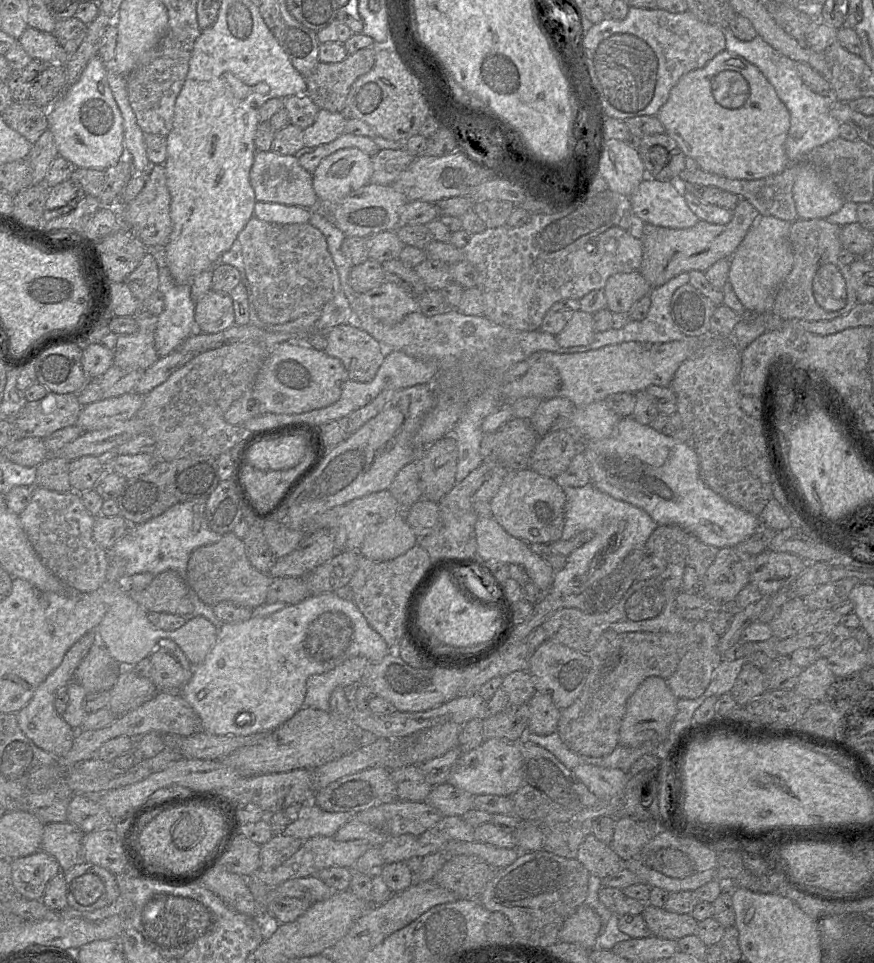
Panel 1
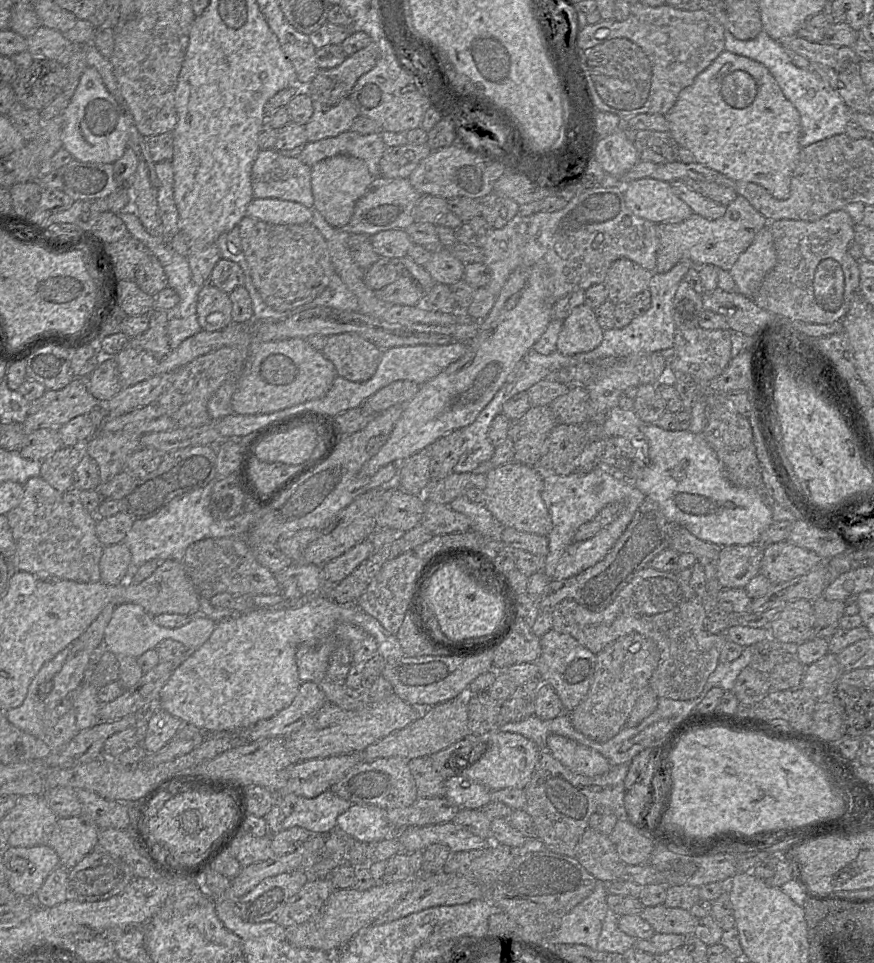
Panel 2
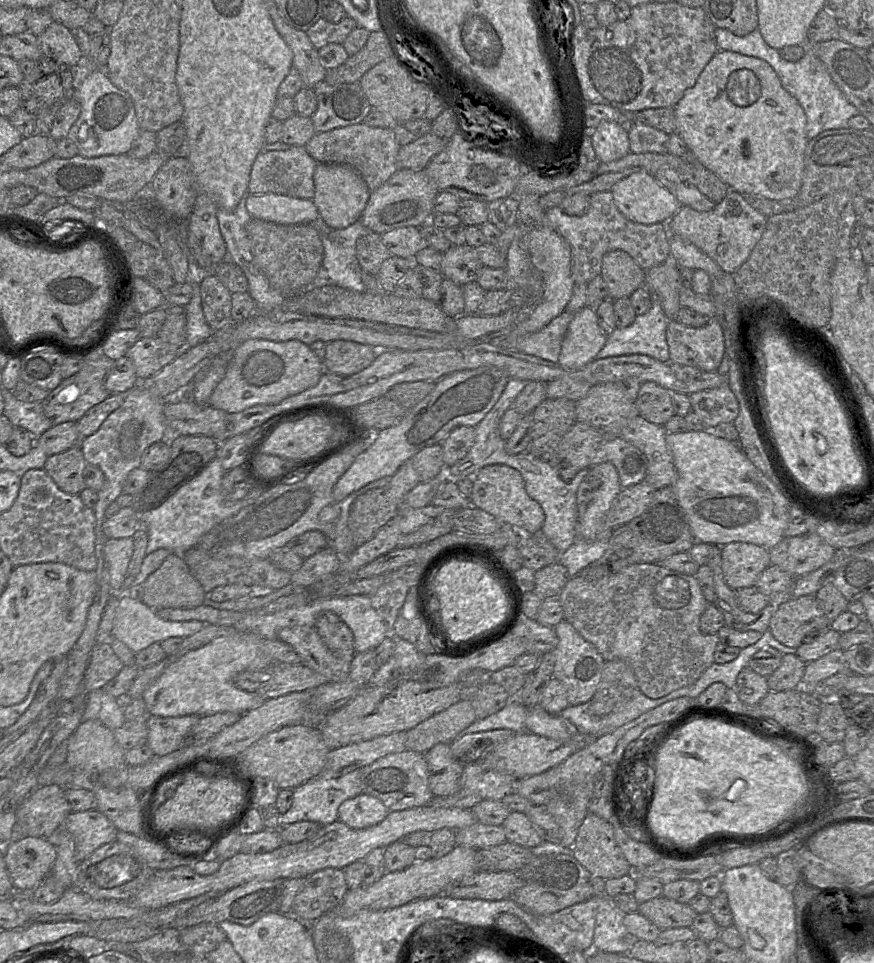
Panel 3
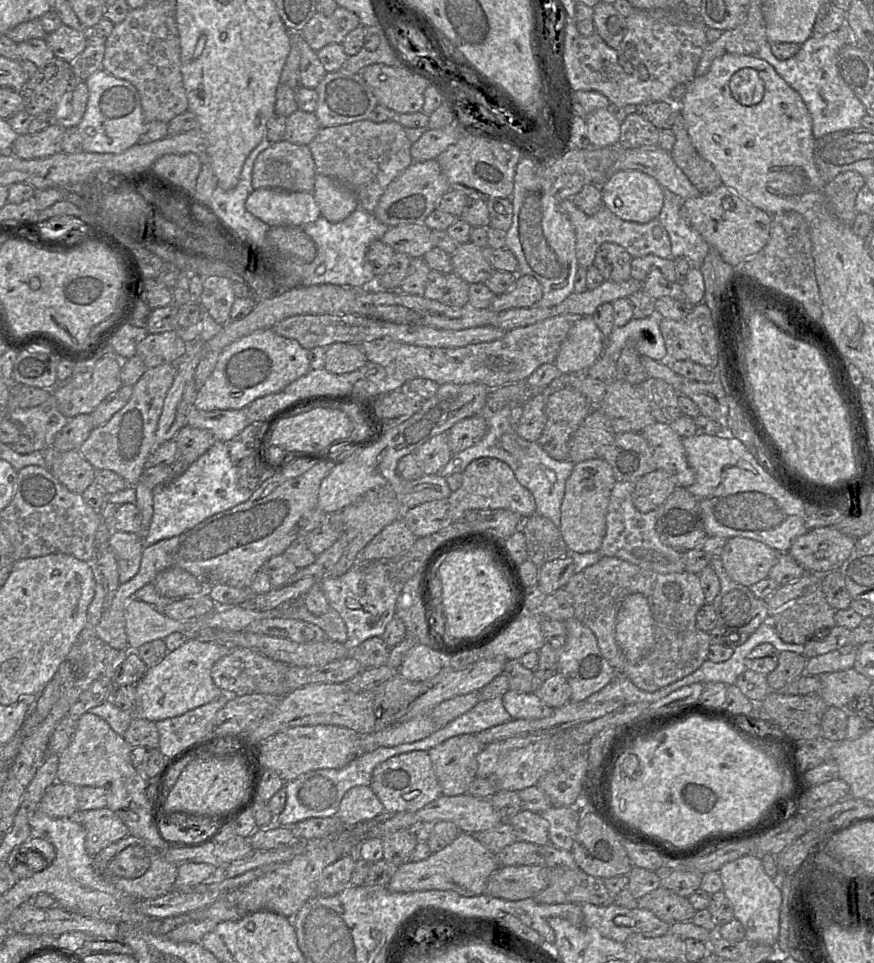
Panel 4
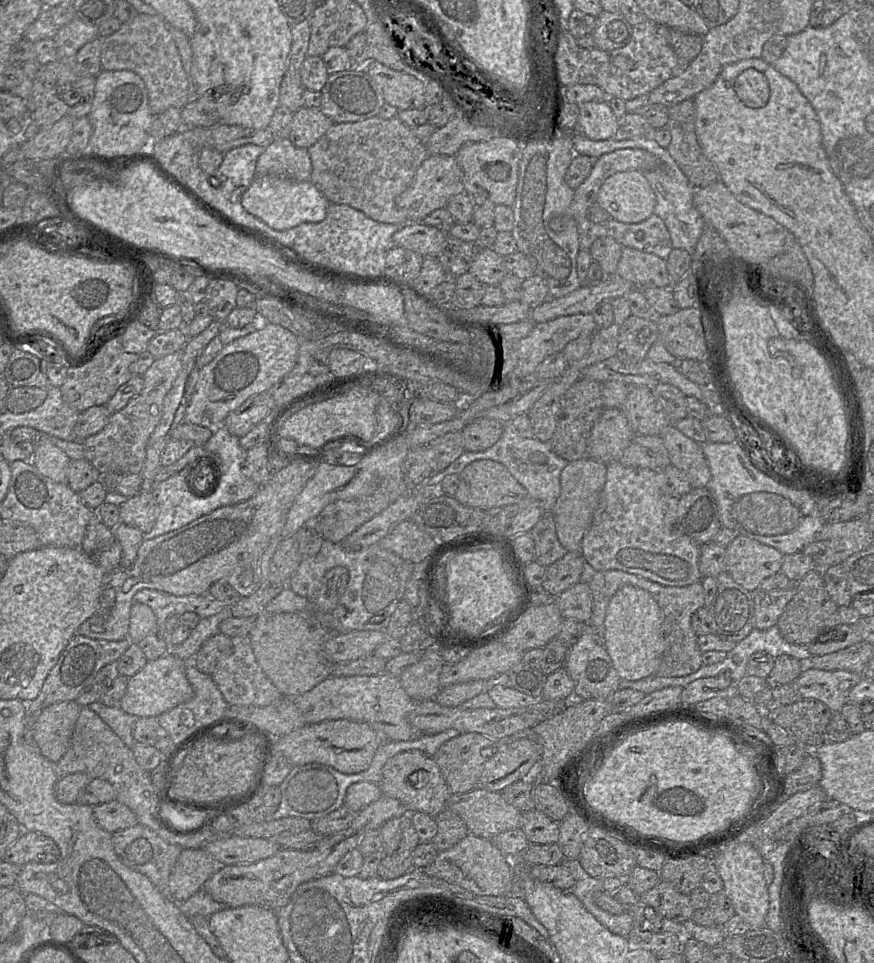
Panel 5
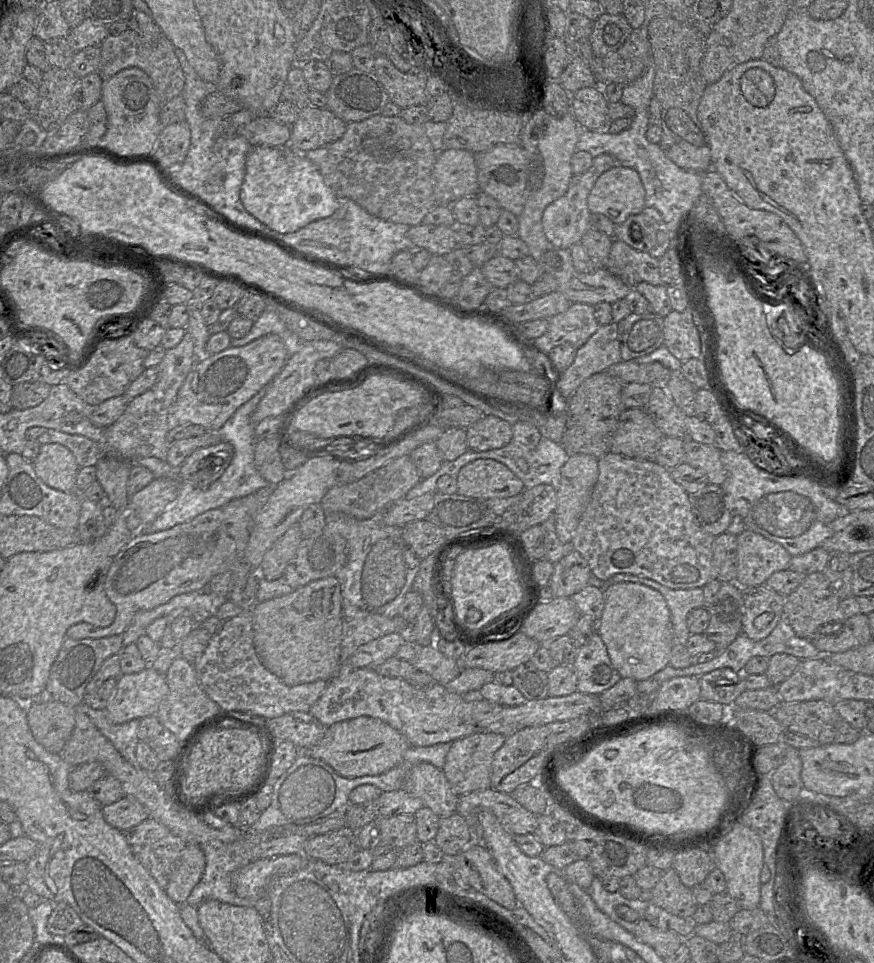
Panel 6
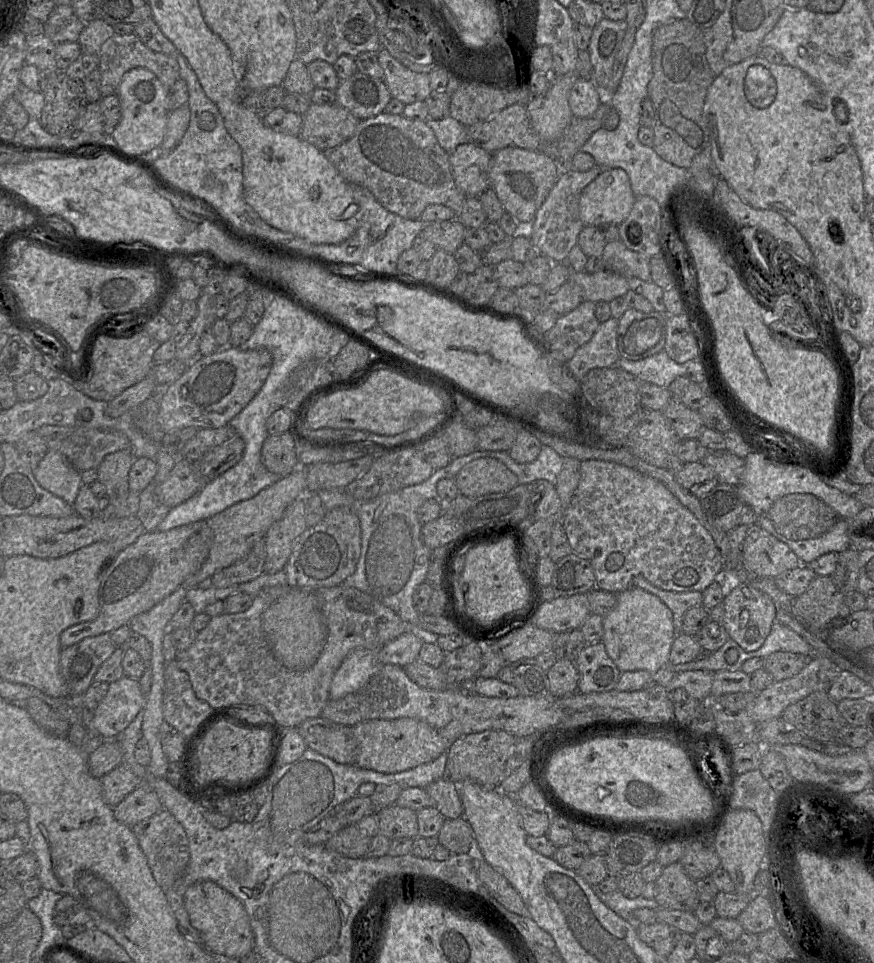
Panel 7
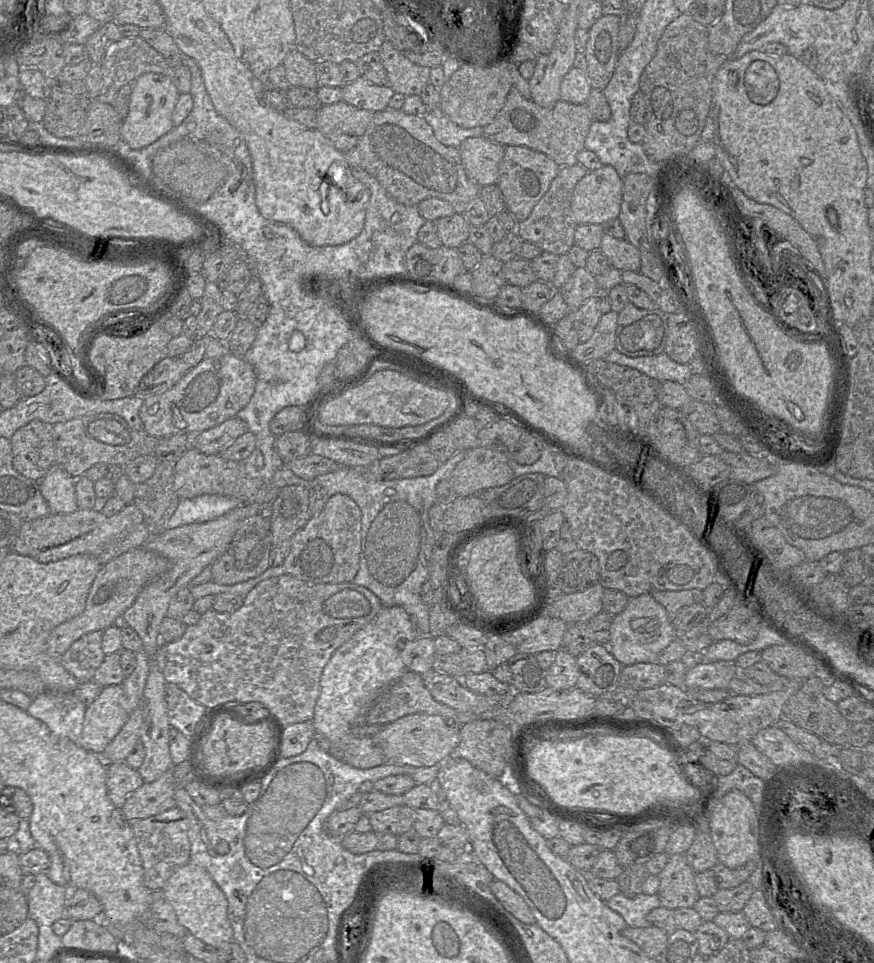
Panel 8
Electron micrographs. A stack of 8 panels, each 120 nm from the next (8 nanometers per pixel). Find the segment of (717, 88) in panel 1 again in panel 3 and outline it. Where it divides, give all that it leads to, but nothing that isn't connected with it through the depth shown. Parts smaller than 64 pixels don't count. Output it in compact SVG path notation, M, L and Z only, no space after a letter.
M718 50L698 76L695 85L684 92L683 97L676 103L673 110L676 133L683 139L689 152L704 167L716 174L730 190L735 190L738 193L753 193L776 201L793 198L799 193L804 171L804 152L808 143L805 129L806 115L798 100L783 88L777 73L765 60L734 51Z

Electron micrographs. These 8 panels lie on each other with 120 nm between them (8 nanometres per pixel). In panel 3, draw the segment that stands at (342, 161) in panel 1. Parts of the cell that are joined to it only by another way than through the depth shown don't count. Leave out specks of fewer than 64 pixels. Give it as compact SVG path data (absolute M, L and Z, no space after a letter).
M318 163L313 179L315 186L313 202L326 226L331 229L344 229L360 220L371 191L356 170L349 165Z

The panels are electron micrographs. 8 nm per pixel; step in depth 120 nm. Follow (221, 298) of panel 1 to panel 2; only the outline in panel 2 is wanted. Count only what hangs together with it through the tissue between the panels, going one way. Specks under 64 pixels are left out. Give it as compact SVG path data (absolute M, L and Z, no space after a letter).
M211 283L200 288L197 300L197 318L202 330L214 332L232 324L232 302L229 294Z

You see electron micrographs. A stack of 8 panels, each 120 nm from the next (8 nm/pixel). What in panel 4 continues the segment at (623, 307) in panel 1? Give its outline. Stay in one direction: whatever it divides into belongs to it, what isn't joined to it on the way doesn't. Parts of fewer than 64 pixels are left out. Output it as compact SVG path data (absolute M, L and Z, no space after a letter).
M606 242L598 248L594 265L605 280L622 282L631 278L632 256L620 245Z

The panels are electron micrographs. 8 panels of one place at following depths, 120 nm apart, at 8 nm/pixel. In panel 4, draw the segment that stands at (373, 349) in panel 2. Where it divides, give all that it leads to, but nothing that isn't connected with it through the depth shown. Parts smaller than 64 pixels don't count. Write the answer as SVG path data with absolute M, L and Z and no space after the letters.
M337 342L326 347L325 369L334 374L354 372L368 362L358 345Z

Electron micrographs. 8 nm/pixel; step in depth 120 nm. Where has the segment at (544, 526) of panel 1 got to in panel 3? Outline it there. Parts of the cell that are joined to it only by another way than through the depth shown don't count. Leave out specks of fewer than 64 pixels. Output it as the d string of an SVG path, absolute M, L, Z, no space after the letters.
M488 465L477 471L472 480L473 489L469 497L471 506L493 515L502 524L510 525L524 535L541 531L545 521L544 511L539 503L528 495L518 470L506 465Z

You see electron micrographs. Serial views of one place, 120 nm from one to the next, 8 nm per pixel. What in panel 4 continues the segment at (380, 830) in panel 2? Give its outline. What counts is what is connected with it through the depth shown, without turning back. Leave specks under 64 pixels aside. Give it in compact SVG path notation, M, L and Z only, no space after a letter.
M355 786L343 796L336 815L346 827L372 820L384 807L370 786Z

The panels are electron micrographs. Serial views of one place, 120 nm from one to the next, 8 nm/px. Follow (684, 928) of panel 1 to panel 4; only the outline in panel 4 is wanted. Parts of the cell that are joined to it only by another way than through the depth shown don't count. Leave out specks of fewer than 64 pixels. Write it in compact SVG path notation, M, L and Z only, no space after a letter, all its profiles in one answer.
M659 887L638 899L638 907L650 910L659 919L670 925L691 921L696 913L688 897L680 896L663 887Z

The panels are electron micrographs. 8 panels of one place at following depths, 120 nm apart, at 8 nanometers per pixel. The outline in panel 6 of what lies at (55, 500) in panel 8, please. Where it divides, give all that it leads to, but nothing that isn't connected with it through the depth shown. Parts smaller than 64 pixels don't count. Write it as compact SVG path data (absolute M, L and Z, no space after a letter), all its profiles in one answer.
M59 443L41 444L38 455L31 461L37 476L49 487L64 492L76 492L79 471L74 454Z

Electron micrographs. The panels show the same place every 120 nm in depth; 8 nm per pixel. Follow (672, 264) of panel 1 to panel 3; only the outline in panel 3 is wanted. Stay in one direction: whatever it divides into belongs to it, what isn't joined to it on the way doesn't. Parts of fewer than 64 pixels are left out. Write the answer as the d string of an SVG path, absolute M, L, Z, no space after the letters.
M730 190L710 211L701 212L681 205L666 226L670 235L695 245L712 258L724 272L734 274L760 241L767 220L768 217L753 208L740 193Z

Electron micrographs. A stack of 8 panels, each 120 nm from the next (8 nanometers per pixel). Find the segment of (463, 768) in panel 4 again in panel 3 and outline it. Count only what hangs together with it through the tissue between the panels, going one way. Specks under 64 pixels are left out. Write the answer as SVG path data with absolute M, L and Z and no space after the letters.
M439 743L424 753L428 765L429 787L434 797L444 797L460 789L464 766L453 759L450 744Z

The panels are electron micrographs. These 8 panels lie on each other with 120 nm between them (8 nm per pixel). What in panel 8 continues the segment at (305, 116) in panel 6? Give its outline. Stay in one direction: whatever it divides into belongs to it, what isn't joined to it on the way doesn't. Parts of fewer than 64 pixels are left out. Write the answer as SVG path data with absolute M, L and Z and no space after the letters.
M344 101L317 107L317 130L339 151L355 147L369 127L375 112Z

